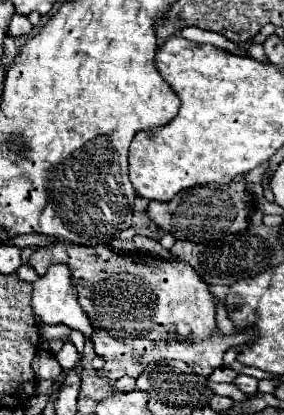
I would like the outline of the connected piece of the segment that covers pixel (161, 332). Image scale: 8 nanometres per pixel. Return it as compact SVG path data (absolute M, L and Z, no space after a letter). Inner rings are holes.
M60 241L48 247L40 247L32 253L30 265L36 269L38 275L44 275L48 269L48 263L64 263L70 269L70 277L78 289L78 303L88 315L90 323L94 323L94 349L98 355L106 359L106 365L102 369L104 377L108 379L120 379L124 375L138 377L148 363L156 361L168 361L168 359L180 359L188 363L194 373L208 377L214 369L222 365L222 355L236 345L252 343L258 337L256 327L242 329L232 335L222 335L216 321L216 297L212 295L208 283L190 267L190 263L182 261L164 261L160 257L152 257L142 251L132 253L116 253L108 245L96 245L96 247L84 247L74 245L68 241ZM184 321L190 325L192 341L178 341L174 339L174 327Z

